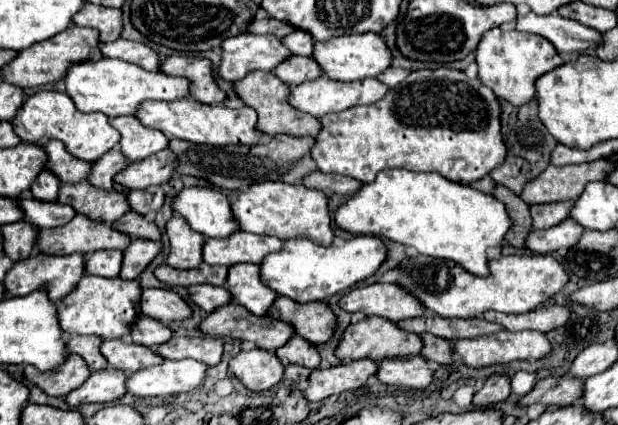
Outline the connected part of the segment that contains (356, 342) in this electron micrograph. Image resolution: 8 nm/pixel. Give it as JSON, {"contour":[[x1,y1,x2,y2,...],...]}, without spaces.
{"contour":[[368,317,360,323,348,325,342,337,342,345,338,345,336,355,342,361,356,361,356,359,374,359,374,361,382,361,384,357,410,357,410,355,418,355,422,351,424,343,422,337,416,333,408,333,404,329,400,329,396,323,384,319,384,317]]}

